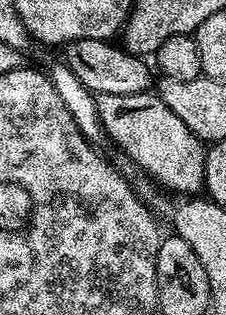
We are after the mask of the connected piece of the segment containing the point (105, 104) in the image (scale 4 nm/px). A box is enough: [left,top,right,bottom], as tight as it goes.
[96,91,206,193]

